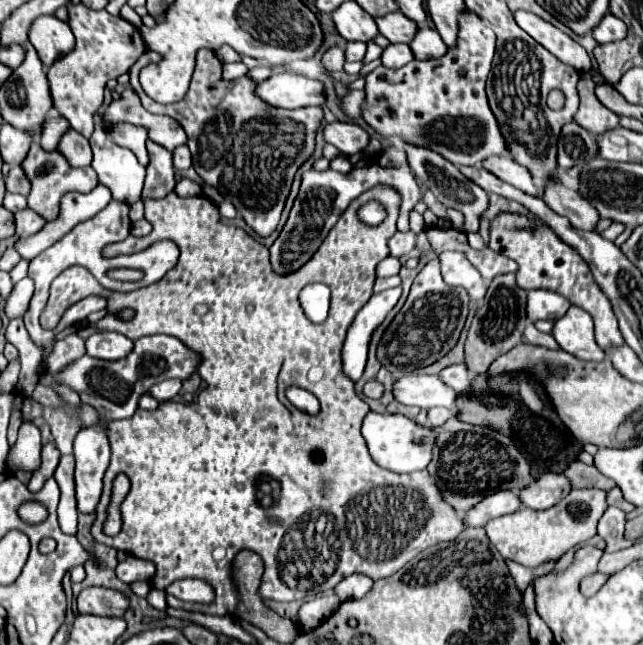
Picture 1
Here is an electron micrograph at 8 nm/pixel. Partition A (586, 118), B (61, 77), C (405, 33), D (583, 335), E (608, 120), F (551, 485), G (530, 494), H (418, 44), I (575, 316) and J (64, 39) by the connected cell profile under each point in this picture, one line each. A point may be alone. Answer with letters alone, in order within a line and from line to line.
A E
B
C
D I
F G
H
J

